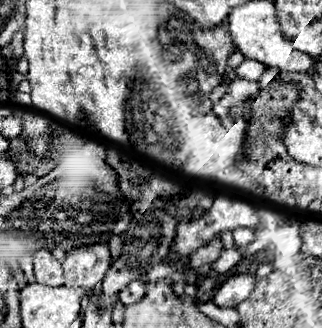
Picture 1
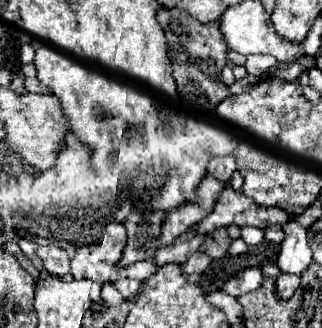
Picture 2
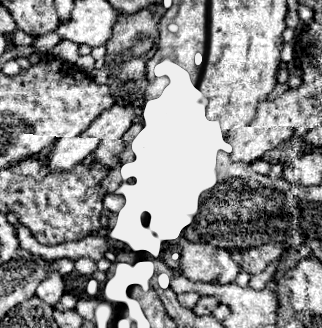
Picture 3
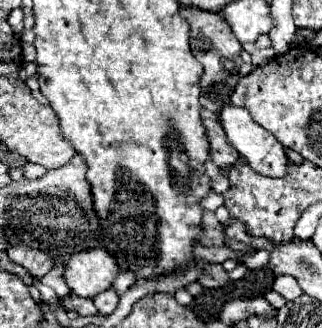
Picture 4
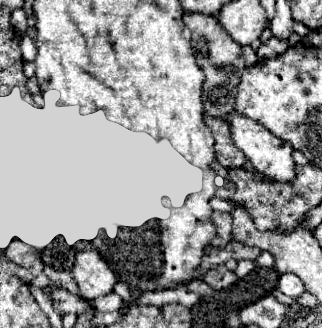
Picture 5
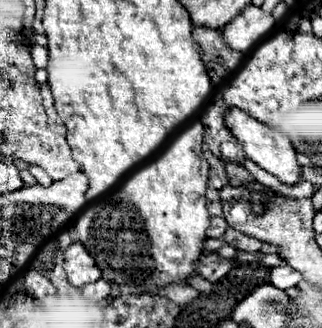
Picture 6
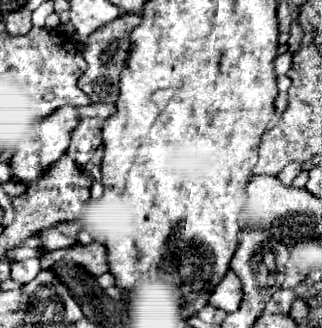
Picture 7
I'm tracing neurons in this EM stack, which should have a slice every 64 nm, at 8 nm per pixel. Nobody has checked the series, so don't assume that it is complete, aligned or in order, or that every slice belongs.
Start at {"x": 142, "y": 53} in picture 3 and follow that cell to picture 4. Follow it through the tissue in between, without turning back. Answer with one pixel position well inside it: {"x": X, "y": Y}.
{"x": 212, "y": 44}

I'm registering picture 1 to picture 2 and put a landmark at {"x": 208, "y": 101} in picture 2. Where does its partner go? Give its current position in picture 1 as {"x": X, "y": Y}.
{"x": 208, "y": 107}

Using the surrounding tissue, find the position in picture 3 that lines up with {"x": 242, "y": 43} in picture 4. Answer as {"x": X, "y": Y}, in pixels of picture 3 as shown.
{"x": 103, "y": 48}

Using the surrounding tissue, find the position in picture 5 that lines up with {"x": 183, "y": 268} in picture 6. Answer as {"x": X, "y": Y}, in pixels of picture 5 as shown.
{"x": 193, "y": 277}

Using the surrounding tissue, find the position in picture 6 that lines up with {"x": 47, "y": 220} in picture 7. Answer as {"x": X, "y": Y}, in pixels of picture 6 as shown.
{"x": 271, "y": 228}

